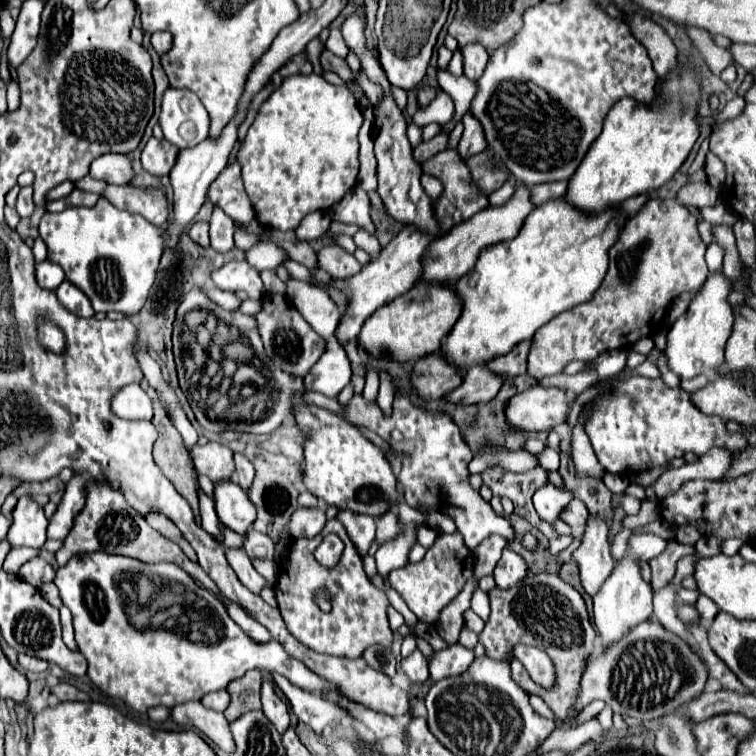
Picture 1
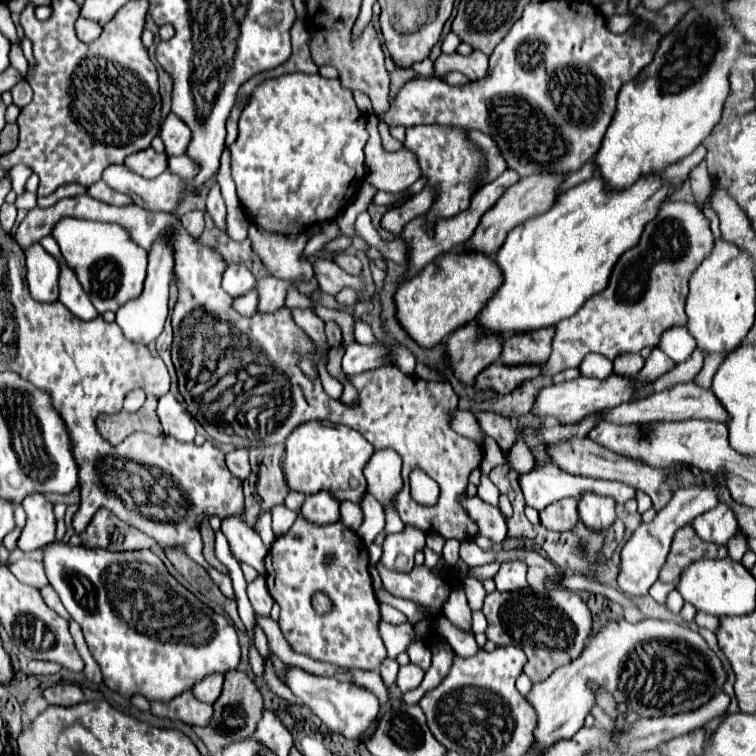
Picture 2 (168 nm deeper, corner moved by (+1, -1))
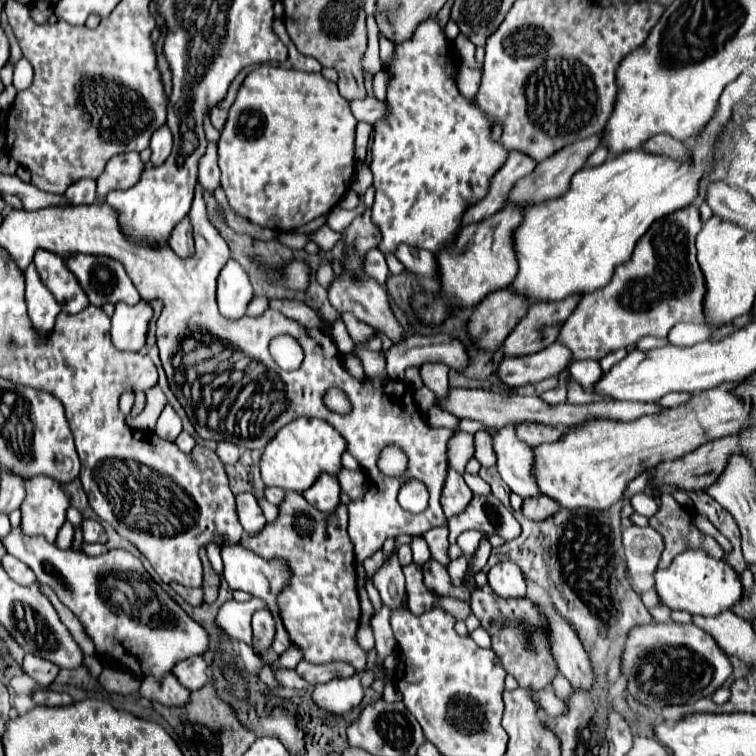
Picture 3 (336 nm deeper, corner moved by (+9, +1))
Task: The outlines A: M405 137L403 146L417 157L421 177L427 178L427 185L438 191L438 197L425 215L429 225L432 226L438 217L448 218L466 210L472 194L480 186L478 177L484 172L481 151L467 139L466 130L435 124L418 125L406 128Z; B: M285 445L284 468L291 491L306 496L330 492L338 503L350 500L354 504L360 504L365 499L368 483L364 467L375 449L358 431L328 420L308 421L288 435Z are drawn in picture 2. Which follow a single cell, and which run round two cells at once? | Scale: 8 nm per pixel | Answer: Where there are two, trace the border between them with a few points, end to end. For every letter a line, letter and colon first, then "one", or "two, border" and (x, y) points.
A: one
B: one

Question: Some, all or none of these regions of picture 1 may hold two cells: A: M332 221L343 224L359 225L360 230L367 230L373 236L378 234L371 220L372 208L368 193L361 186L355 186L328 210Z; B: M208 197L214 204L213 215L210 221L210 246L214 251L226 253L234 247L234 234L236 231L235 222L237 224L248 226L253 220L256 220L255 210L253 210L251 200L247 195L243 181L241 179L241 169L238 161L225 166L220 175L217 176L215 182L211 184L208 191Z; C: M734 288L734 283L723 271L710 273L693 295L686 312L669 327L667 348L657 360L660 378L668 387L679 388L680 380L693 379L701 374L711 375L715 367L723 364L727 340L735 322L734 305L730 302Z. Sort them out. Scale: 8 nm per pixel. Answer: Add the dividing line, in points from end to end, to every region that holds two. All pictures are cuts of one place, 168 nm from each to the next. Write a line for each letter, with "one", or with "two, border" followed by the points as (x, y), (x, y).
A: one
B: two, border (214, 206), (217, 205), (234, 222)
C: two, border (664, 352), (663, 355), (667, 365), (680, 379)

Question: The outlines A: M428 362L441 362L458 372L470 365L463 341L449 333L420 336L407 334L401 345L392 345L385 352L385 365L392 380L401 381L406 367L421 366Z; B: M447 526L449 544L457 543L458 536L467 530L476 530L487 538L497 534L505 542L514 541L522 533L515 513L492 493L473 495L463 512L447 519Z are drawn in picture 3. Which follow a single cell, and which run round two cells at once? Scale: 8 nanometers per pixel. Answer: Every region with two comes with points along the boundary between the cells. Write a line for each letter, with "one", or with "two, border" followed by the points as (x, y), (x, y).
A: one
B: one

